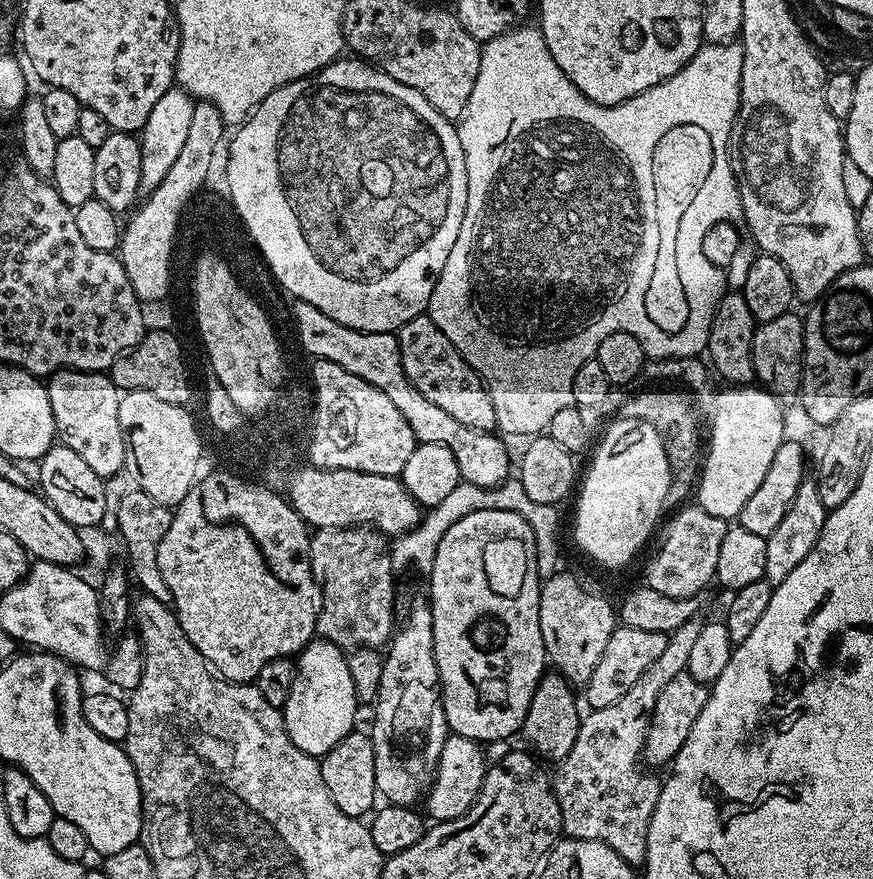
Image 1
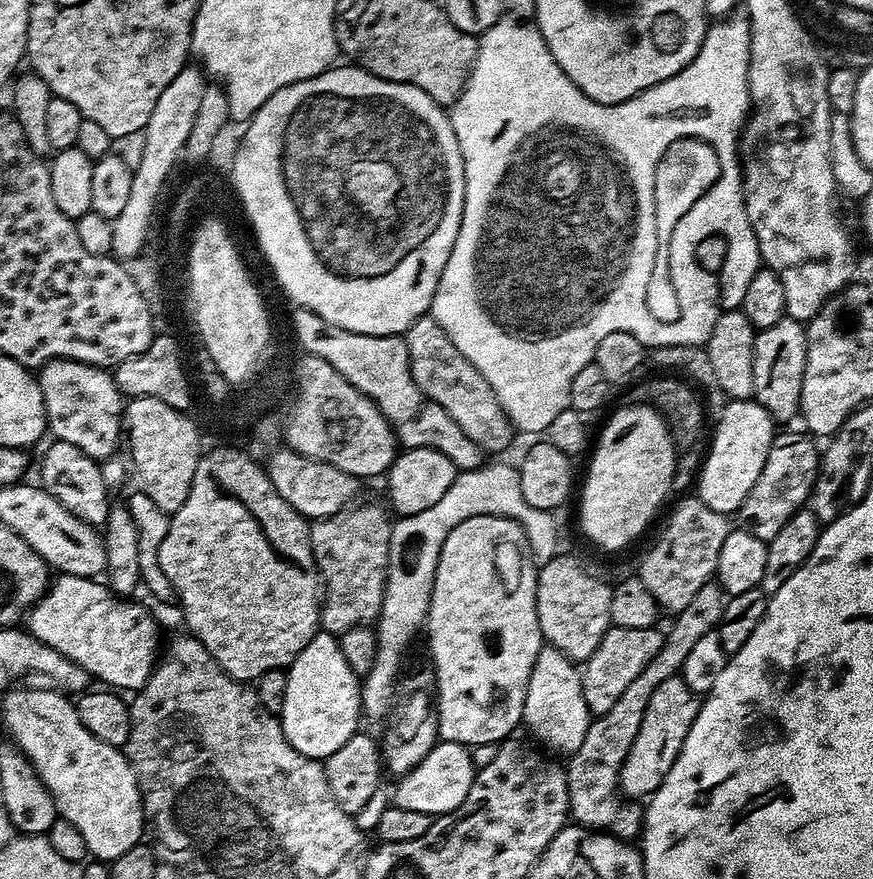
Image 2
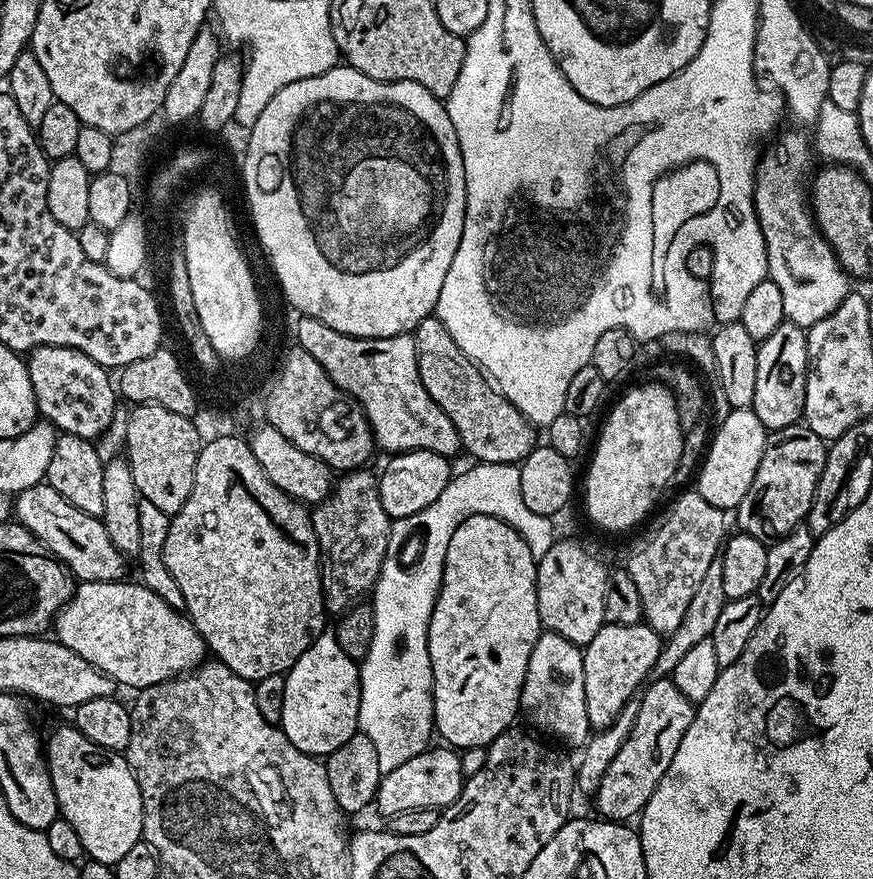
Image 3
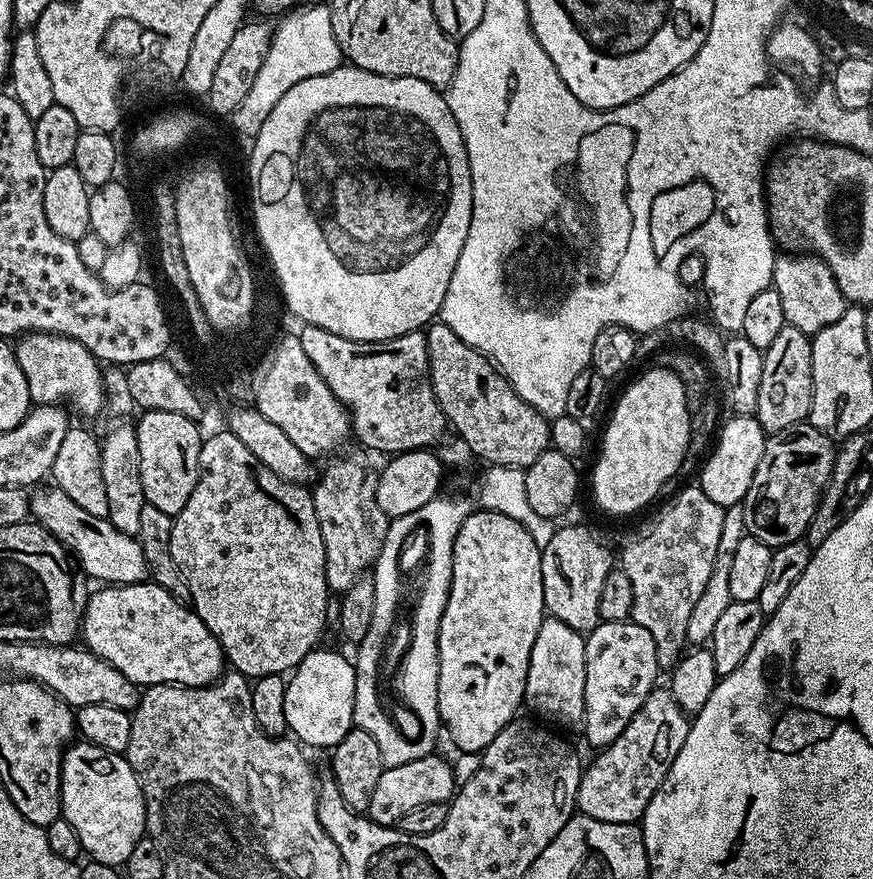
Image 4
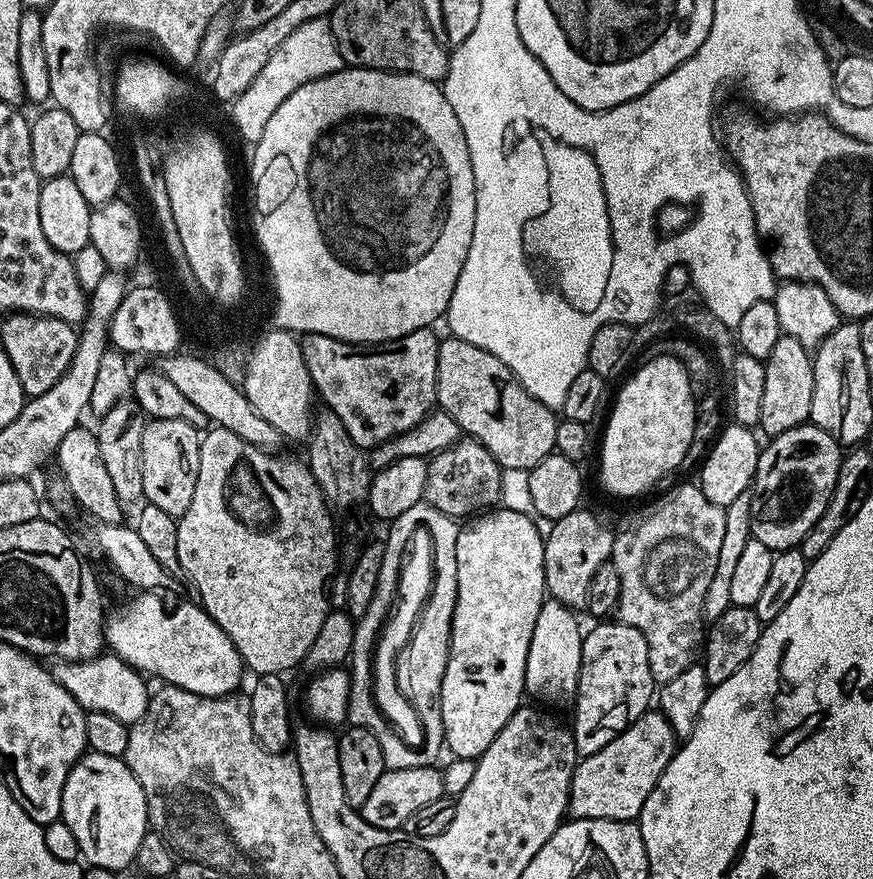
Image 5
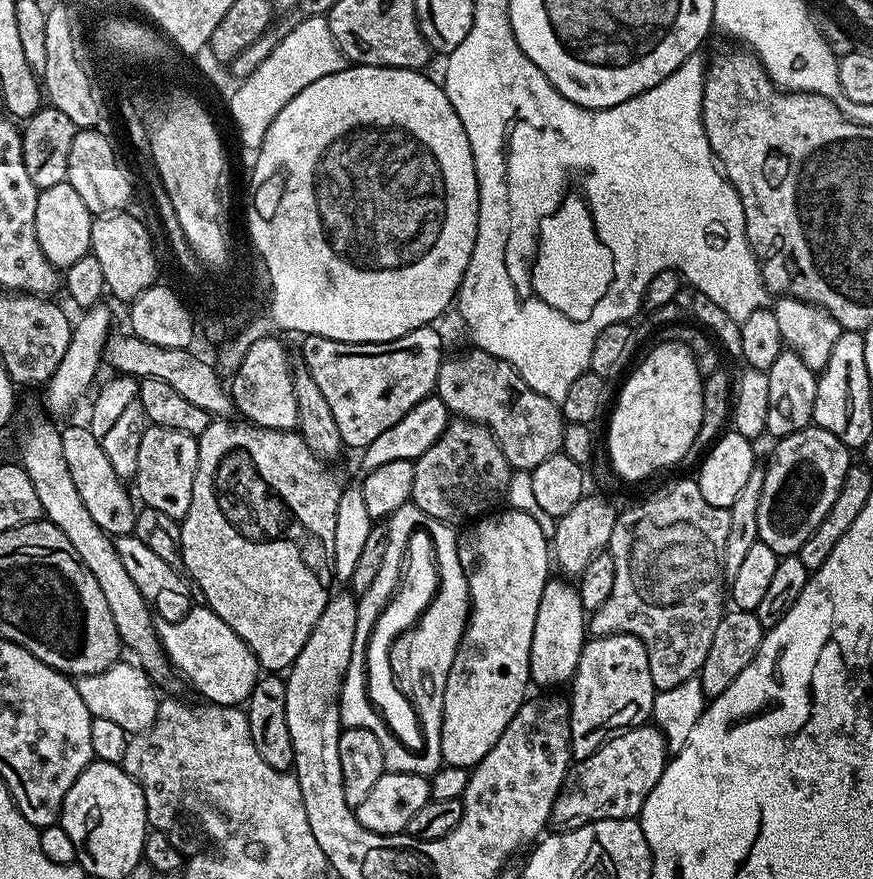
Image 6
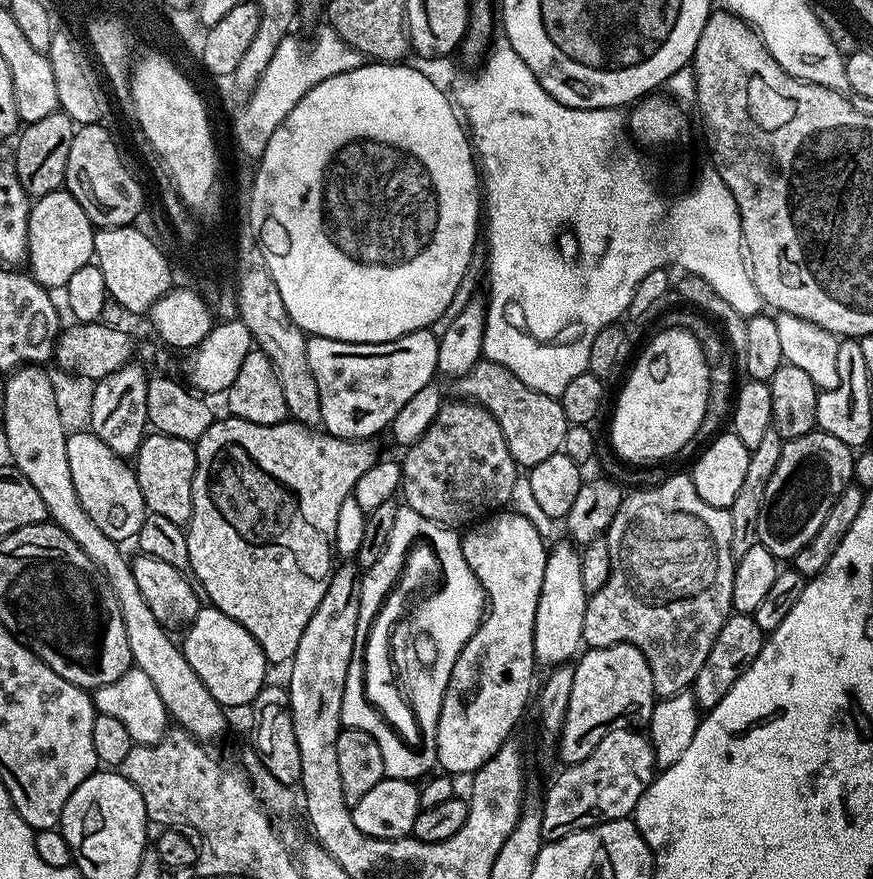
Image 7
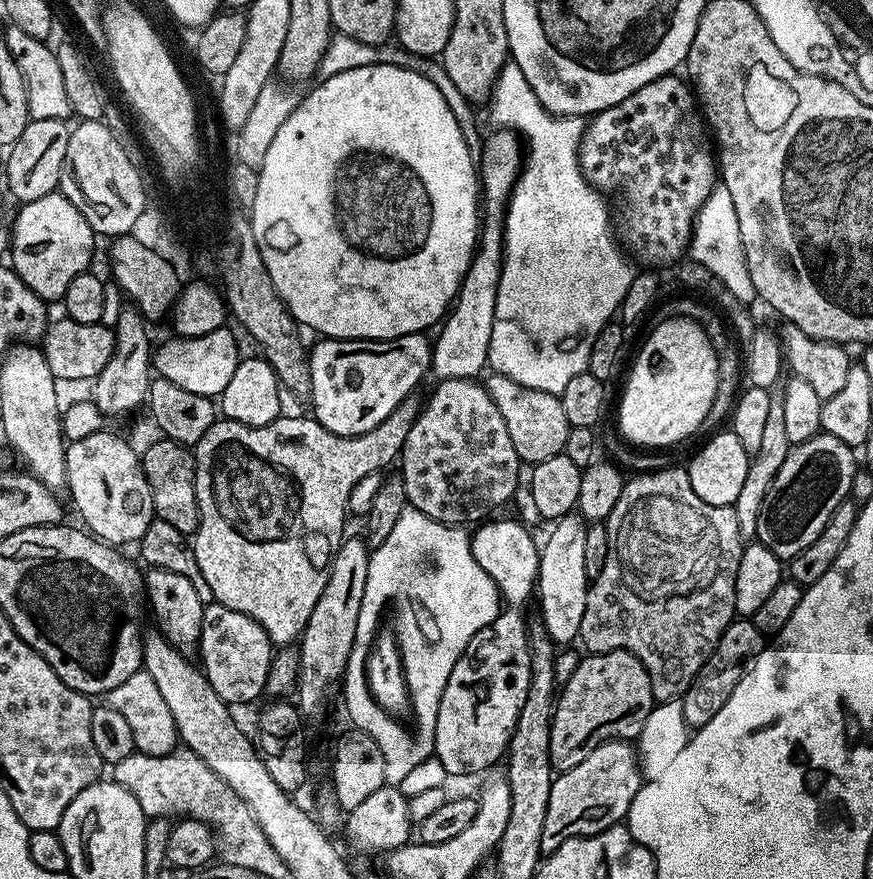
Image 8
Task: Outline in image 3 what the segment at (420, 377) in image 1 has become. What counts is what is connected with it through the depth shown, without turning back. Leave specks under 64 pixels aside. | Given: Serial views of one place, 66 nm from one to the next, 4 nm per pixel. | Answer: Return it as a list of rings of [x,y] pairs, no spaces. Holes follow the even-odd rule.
[[[431,315],[414,329],[416,337],[416,353],[418,354],[418,374],[422,378],[422,386],[426,386],[426,394],[438,402],[438,406],[454,422],[454,430],[458,430],[458,438],[465,453],[469,452],[473,461],[481,464],[514,464],[519,465],[537,447],[537,429],[506,397],[499,392],[495,383],[482,371],[476,361],[471,360],[465,352],[450,338],[450,330],[446,330],[443,322]]]

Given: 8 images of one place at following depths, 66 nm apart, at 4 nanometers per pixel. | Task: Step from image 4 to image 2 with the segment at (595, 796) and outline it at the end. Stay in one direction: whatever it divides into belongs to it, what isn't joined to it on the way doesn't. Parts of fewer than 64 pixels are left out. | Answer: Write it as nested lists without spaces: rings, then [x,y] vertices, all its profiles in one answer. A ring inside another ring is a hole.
[[[679,674],[666,678],[666,682],[658,685],[658,690],[650,694],[650,702],[646,706],[646,714],[642,718],[642,726],[638,730],[638,738],[634,738],[634,746],[630,746],[630,754],[620,767],[620,791],[625,797],[651,797],[653,792],[666,778],[670,766],[678,758],[682,750],[682,742],[686,742],[686,734],[690,726],[694,726],[694,718],[700,713],[701,697]]]

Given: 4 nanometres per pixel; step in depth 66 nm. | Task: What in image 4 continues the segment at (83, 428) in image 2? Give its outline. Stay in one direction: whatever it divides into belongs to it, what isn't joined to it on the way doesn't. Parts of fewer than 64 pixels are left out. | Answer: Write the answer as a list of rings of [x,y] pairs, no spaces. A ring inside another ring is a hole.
[[[26,332],[15,341],[14,351],[33,405],[56,406],[64,402],[60,400],[69,400],[84,416],[100,416],[105,411],[106,390],[100,377],[101,365],[82,342],[53,332]]]

